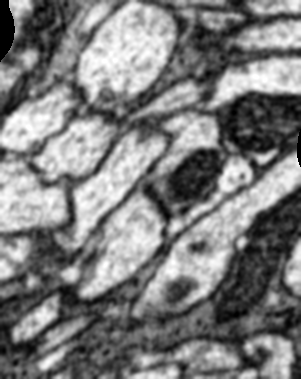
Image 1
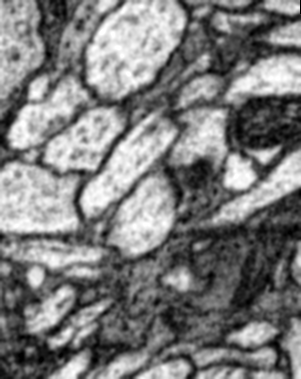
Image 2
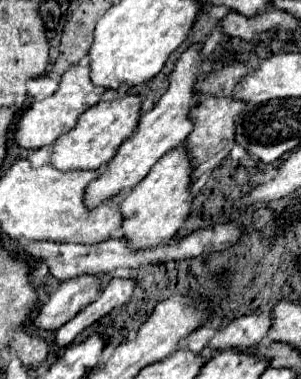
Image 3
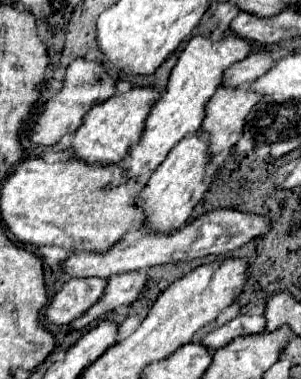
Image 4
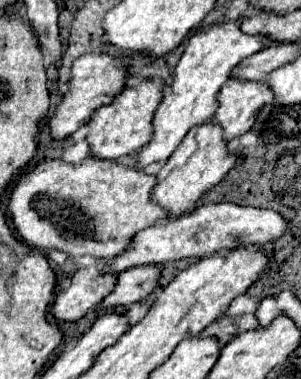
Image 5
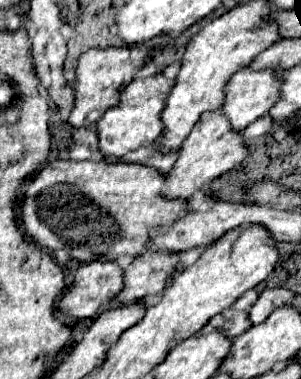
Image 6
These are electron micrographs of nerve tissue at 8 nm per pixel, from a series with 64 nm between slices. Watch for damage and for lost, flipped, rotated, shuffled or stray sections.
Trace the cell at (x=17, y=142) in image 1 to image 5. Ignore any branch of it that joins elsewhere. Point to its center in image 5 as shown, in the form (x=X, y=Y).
(x=97, y=78)

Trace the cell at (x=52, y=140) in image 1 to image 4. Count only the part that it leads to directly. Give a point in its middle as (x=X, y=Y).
(x=109, y=130)

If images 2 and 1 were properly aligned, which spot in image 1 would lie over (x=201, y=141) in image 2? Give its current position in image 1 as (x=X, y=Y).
(x=201, y=141)

